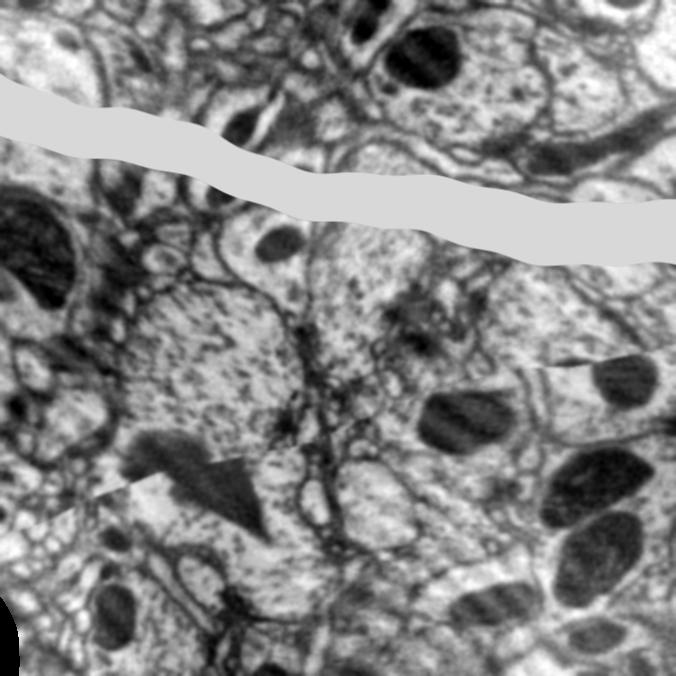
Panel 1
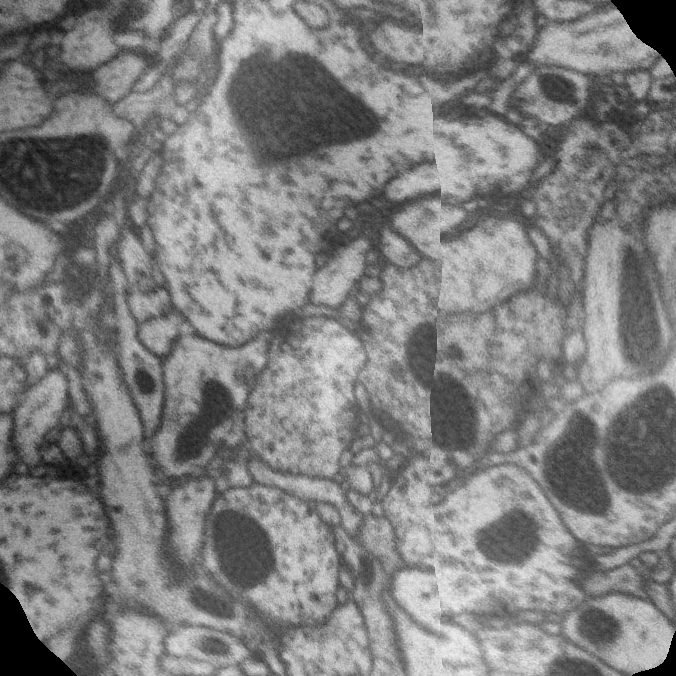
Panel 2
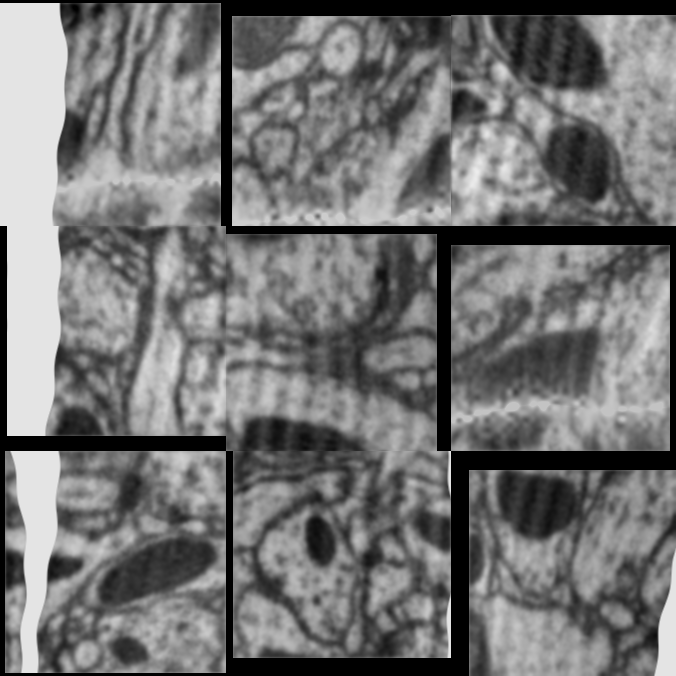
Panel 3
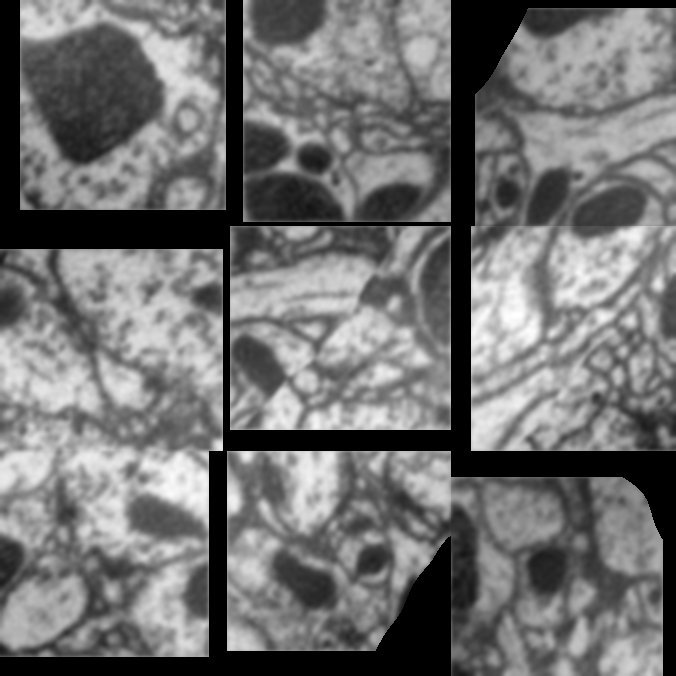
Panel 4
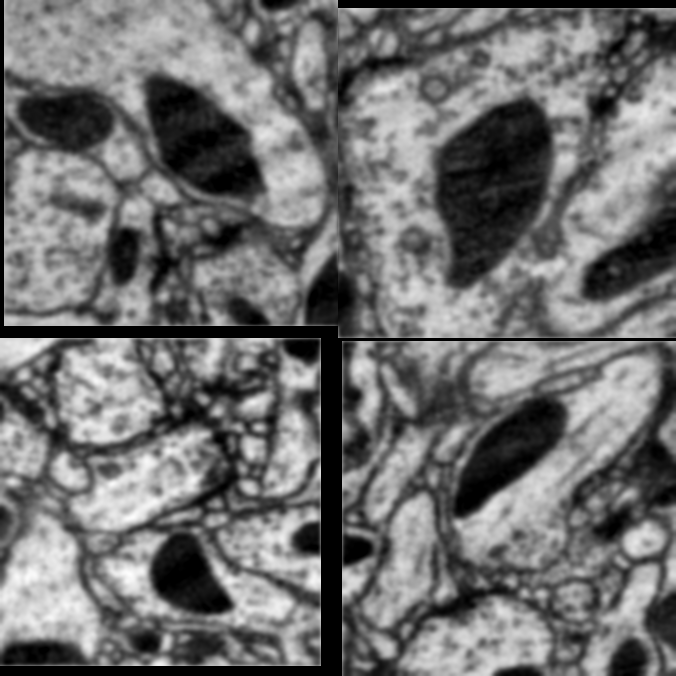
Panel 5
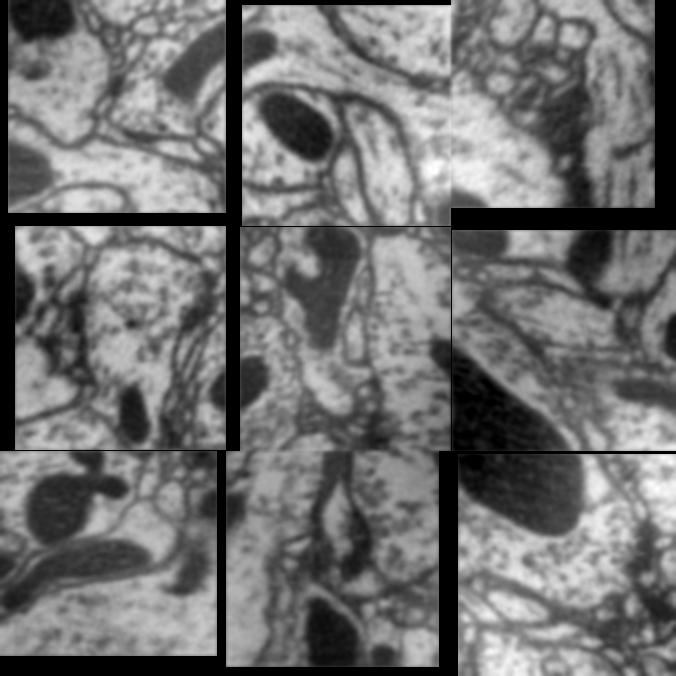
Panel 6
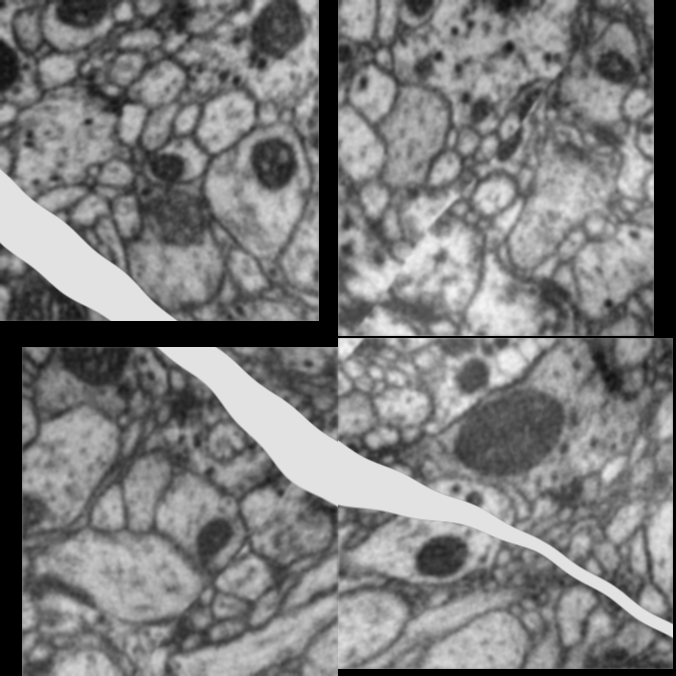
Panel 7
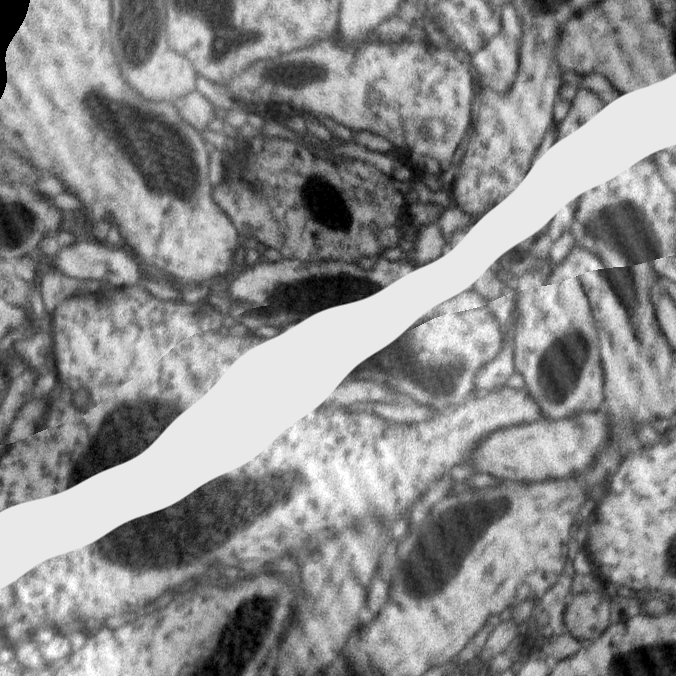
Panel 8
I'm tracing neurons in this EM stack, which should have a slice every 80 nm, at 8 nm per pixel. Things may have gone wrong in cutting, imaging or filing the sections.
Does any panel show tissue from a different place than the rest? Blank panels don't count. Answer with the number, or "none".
7

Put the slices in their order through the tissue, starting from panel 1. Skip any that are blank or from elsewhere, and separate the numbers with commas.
1, 2, 4, 6, 8, 5, 3

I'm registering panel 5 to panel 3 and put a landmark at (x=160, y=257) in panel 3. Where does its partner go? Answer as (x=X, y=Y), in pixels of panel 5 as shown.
(x=180, y=319)

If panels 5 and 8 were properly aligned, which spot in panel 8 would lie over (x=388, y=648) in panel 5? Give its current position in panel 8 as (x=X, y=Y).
(x=649, y=438)

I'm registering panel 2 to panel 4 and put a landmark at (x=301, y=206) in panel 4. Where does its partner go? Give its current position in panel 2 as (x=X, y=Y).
(x=635, y=446)

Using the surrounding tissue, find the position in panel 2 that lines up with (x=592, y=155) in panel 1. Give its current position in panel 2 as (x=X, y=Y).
(x=385, y=621)

